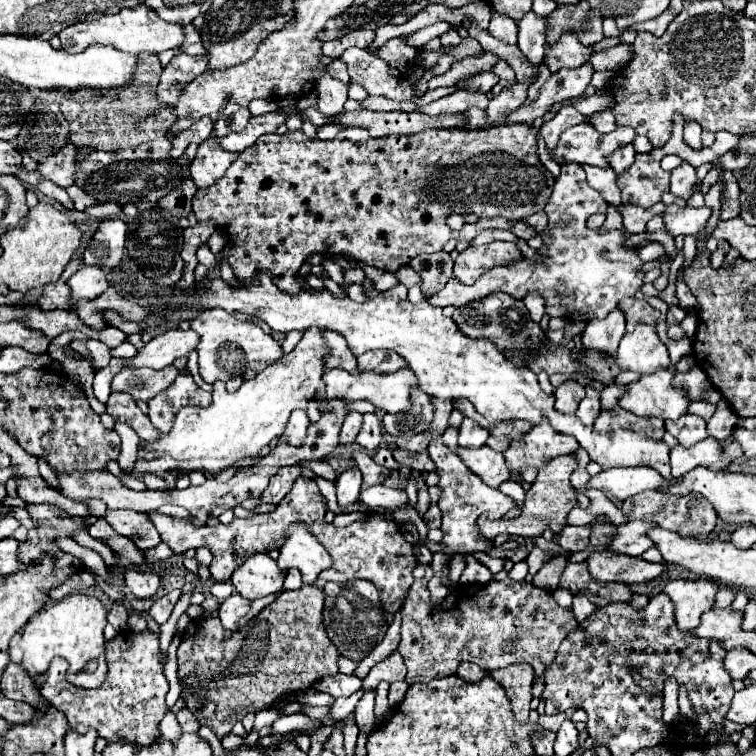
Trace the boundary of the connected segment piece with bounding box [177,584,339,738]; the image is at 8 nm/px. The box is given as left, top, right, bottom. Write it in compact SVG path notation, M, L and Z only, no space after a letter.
M303 584L295 592L285 590L277 596L273 604L269 604L247 624L247 630L241 632L225 632L219 618L197 618L189 624L177 650L177 664L179 678L185 684L185 704L199 718L199 724L209 726L217 734L217 738L223 738L245 714L259 712L271 706L271 702L279 696L311 688L313 682L321 680L323 676L337 674L339 652L325 634L325 626L321 620L323 598L325 596L317 586Z

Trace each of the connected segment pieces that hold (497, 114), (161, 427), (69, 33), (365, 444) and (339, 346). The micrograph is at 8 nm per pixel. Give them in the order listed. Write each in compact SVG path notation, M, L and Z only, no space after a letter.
M517 82L511 88L503 88L499 96L489 100L489 108L487 108L489 124L503 124L505 118L525 102L527 88L529 88L527 82Z
M179 374L177 380L161 394L157 394L153 400L147 402L149 406L149 420L151 424L159 430L159 432L169 432L173 428L173 420L175 420L175 414L183 408L183 406L209 406L211 404L211 394L201 390L195 382L193 382L193 376L183 376Z
M139 4L135 8L123 8L119 14L103 16L97 22L77 22L62 30L58 36L62 48L70 53L80 53L94 44L113 44L115 48L129 52L129 54L139 54L139 52L159 54L163 50L181 48L181 44L185 40L183 24L161 20L147 4Z
M365 414L363 416L363 428L357 436L357 444L365 450L377 450L379 444L381 444L381 424L379 424L379 418L375 414Z
M327 332L325 340L329 340L329 348L331 348L331 356L327 360L327 368L341 368L341 370L347 370L351 374L359 374L357 360L355 360L353 352L349 350L345 338L339 336L337 332Z

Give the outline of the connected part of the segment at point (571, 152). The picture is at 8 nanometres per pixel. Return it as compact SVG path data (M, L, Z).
M581 122L561 134L561 140L553 150L553 158L559 164L577 162L605 168L605 164L609 164L607 156L613 150L633 142L633 138L635 132L625 126L617 126L617 130L609 134L599 134L589 122Z

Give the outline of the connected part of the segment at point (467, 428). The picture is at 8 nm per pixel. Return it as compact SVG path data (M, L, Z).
M463 418L461 426L459 426L459 446L481 448L487 438L489 438L489 432L485 428L477 426L471 418Z

